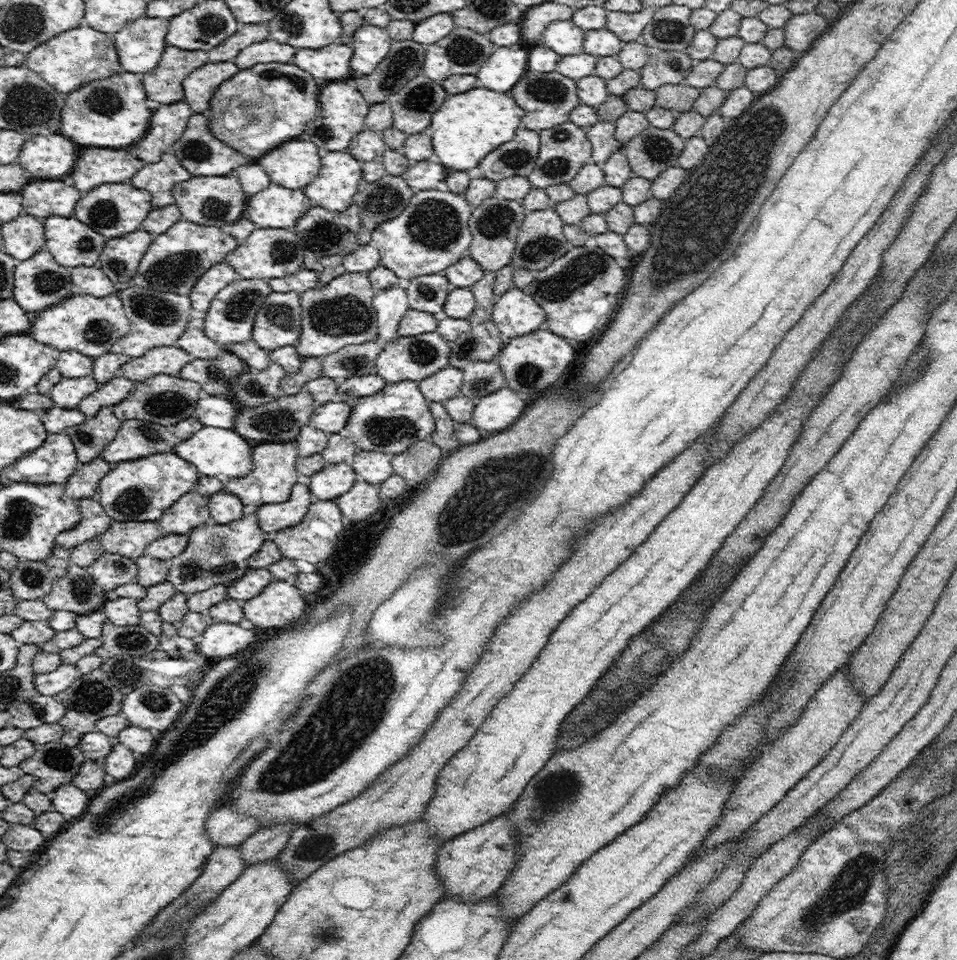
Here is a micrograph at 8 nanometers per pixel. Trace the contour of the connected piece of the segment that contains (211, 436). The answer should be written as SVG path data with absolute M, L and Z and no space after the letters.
M203 426L197 430L188 440L178 443L173 452L184 461L197 467L199 474L205 477L229 477L244 478L253 469L252 442L240 436L233 429Z

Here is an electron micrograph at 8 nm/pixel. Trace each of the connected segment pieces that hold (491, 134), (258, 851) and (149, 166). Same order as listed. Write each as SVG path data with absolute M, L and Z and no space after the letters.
M474 87L462 94L452 95L436 110L429 124L433 152L449 171L476 168L489 152L514 138L517 128L522 126L525 113L514 102L512 92L499 93L486 87Z
M286 821L258 829L239 846L244 866L274 861L281 850L286 848L286 842L296 827L294 822Z
M168 147L158 162L144 164L130 181L136 188L150 192L154 209L174 203L174 185L190 177L191 174L181 165L181 160L175 155L173 147Z

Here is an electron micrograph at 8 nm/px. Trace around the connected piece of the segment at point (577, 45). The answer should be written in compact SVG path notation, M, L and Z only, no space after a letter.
M573 19L554 20L542 32L541 44L560 56L568 56L583 53L584 36L584 31L576 26Z

